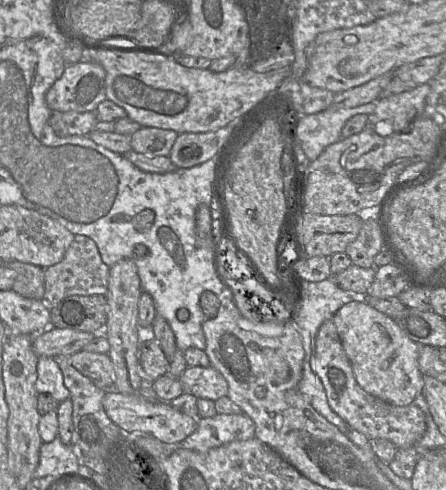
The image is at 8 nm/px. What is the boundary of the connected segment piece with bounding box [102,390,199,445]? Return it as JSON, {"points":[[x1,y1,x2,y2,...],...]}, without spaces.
{"points":[[116,390,106,391,102,405,109,419,125,433,146,433,170,445,176,445,192,434,199,420,179,412,170,403,151,403,138,395,127,395]]}

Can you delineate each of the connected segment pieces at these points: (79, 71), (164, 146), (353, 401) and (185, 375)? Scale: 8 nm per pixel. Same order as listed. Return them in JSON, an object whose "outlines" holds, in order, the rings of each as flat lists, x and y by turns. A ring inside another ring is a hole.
{"outlines":[[[80,61,66,65,61,77,46,92,45,101,52,111,92,111,106,99,105,76,105,69,93,61]],[[141,127,131,135,131,147,148,156,168,156,177,136,171,129]],[[331,320,319,328,313,343,310,359,313,372,321,380,330,408,347,425,365,435,369,440,386,439,397,448,414,446,426,431,423,411,415,404,394,406,365,392,356,382,351,363,342,347,339,335]],[[211,365,208,367,187,366,179,376,185,393,196,398,215,401,227,396,228,383,223,375]]]}

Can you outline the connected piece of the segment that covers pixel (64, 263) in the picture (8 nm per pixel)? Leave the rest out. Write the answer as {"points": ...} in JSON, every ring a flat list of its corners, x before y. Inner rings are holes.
{"points":[[74,235,63,259,44,269,45,294,42,301,50,308,68,296,105,296,108,290,109,270,102,261,95,242,87,236]]}

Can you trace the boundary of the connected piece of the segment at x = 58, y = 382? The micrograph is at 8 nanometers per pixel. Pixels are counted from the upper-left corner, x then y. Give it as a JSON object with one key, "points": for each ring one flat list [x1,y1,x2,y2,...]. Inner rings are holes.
{"points":[[38,357,35,390,51,395,59,403,69,398,70,392,64,386,61,369,52,357]]}

